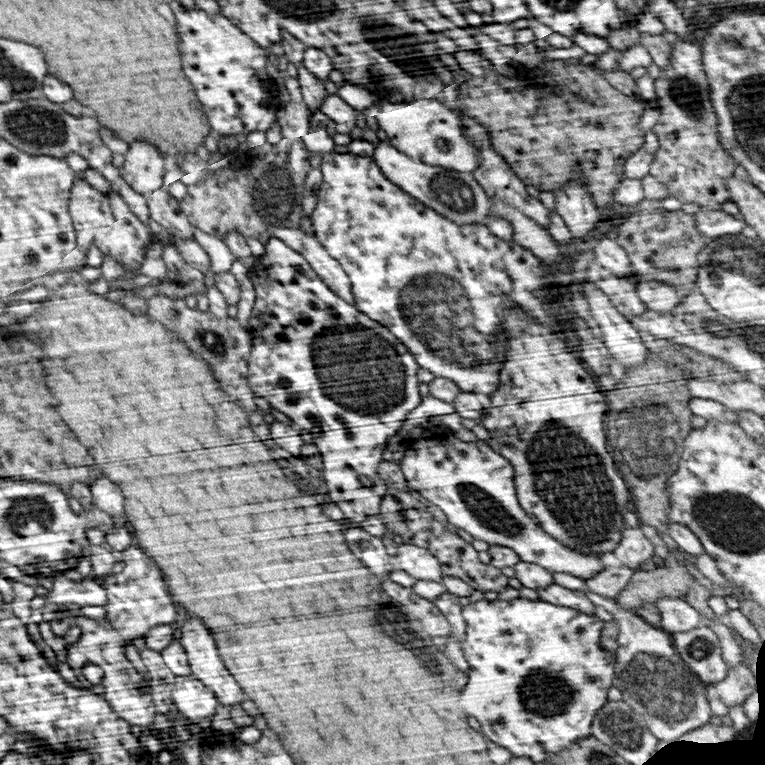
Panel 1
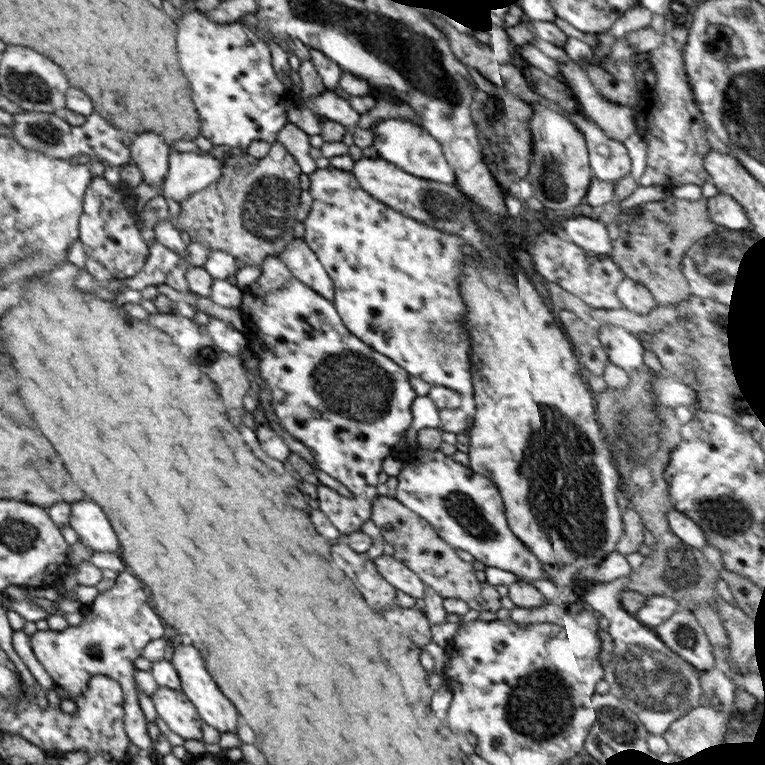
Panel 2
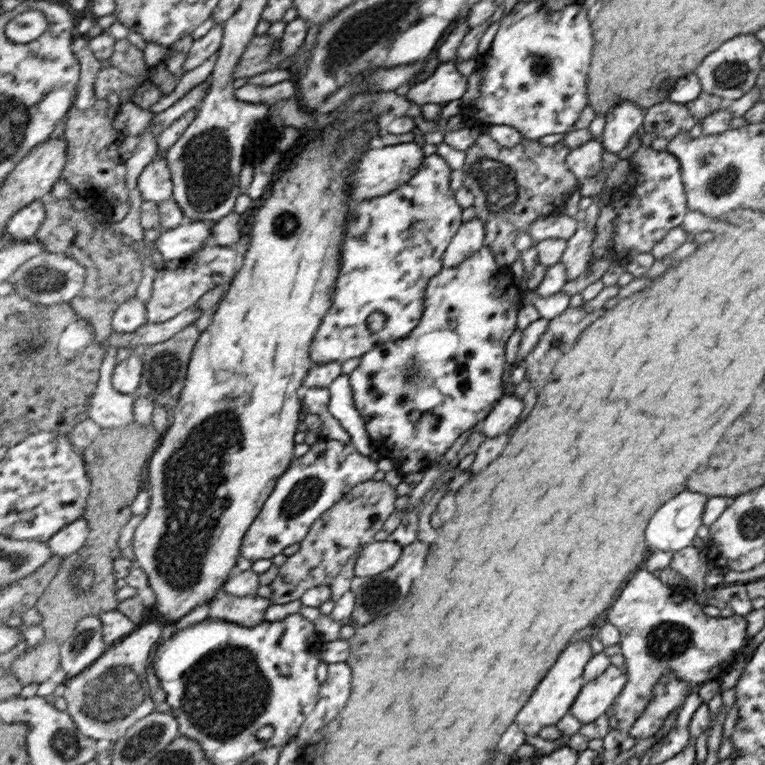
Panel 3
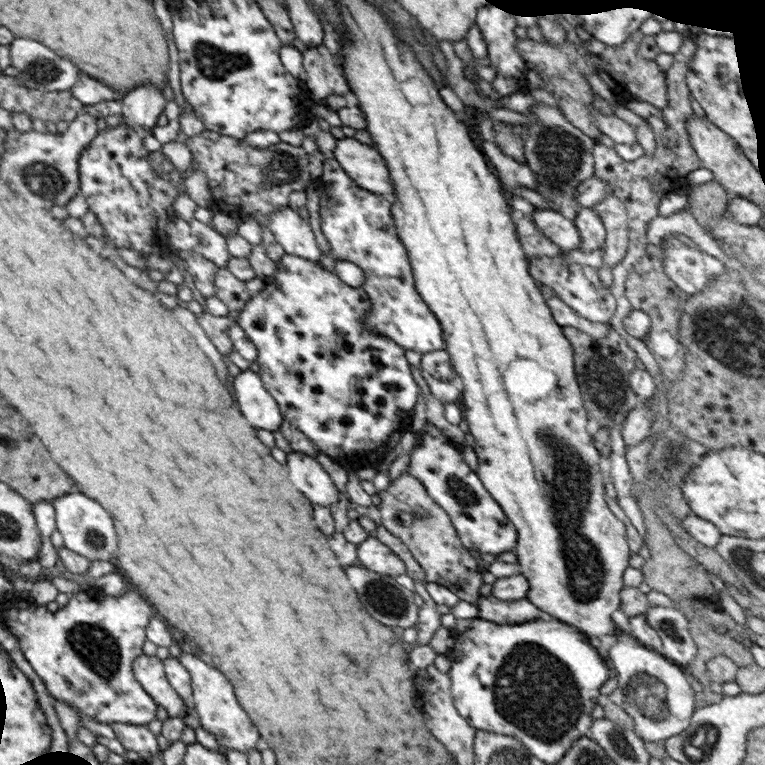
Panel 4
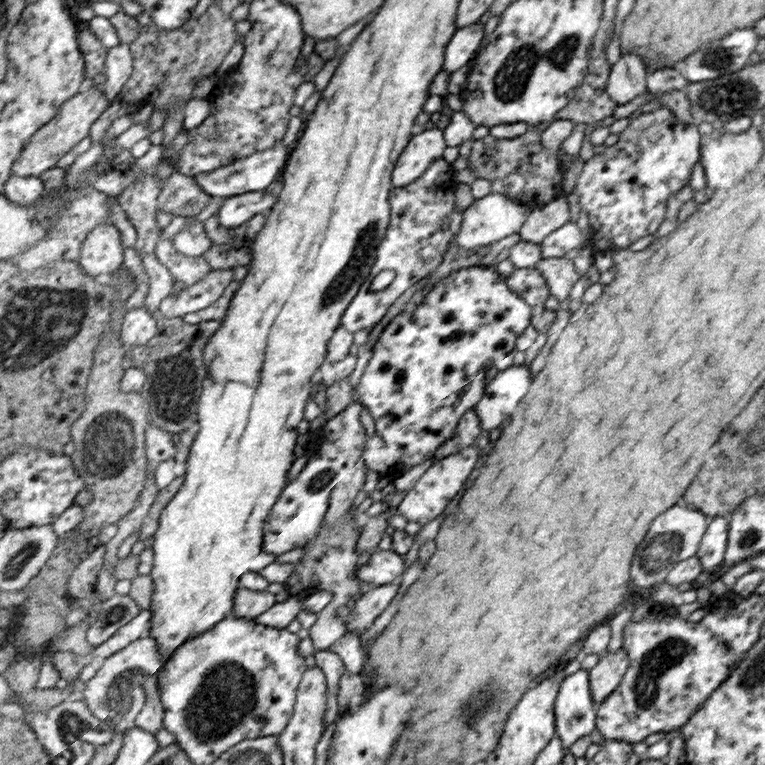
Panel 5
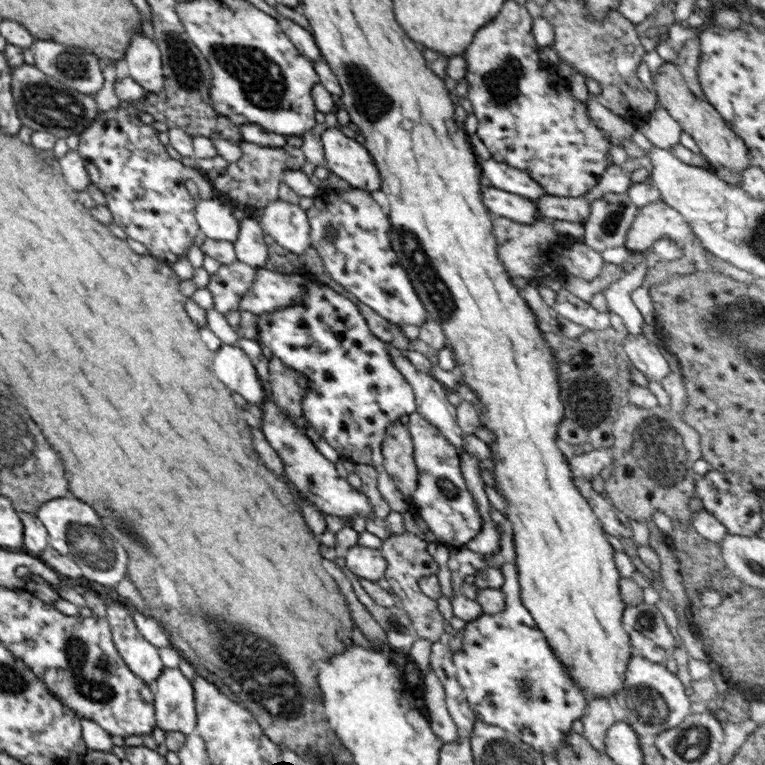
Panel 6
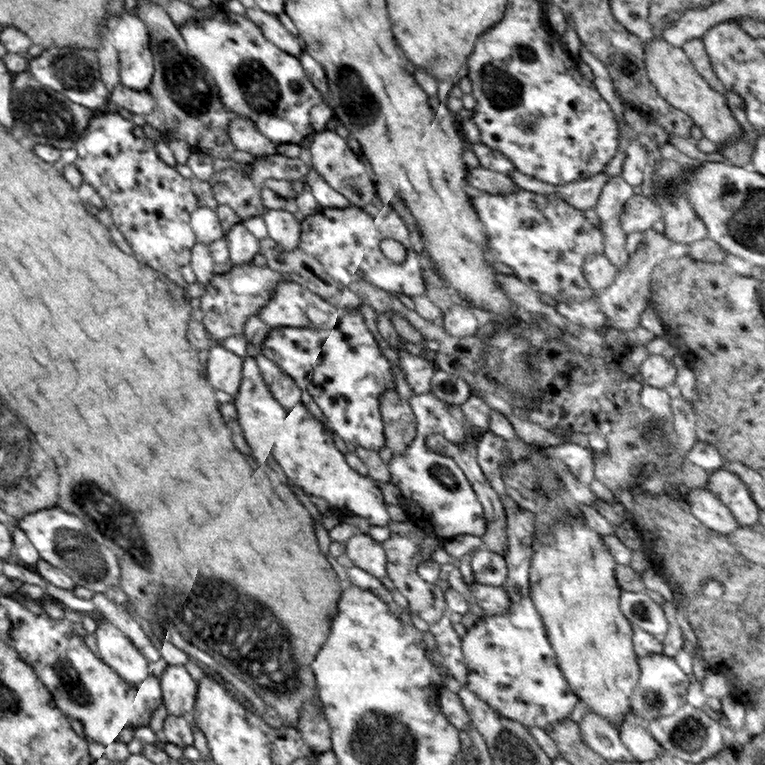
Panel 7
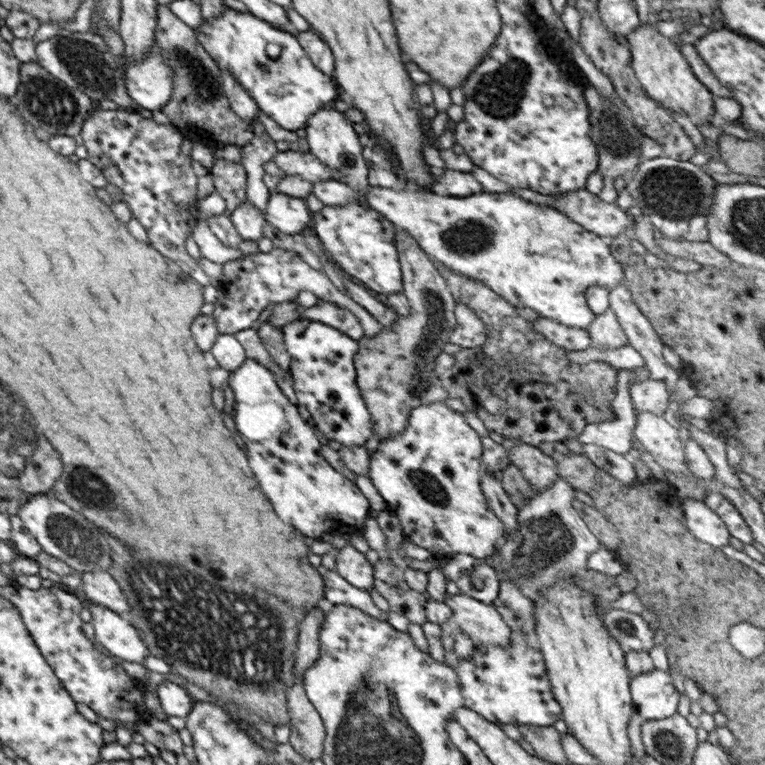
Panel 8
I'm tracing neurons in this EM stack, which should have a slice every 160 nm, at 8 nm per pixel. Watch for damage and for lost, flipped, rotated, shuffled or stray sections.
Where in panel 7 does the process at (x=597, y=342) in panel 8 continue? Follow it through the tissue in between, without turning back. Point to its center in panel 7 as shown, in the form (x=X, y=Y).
(x=630, y=295)

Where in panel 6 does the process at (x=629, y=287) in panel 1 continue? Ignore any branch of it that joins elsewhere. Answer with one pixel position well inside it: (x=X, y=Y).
(x=580, y=312)

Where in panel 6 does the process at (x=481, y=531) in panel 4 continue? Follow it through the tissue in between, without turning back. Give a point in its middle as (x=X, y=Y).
(x=442, y=499)

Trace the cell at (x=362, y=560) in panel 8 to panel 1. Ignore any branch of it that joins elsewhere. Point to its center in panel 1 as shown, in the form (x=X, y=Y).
(x=422, y=565)

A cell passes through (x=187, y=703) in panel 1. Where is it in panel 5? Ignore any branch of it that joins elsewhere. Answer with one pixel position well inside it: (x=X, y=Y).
(x=604, y=679)

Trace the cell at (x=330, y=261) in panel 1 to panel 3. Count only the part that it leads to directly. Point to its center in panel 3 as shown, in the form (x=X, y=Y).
(x=468, y=240)

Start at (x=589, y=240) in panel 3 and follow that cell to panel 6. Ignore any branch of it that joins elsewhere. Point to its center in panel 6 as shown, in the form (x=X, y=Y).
(x=230, y=284)

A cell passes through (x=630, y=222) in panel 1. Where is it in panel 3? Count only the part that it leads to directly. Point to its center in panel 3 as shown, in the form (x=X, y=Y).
(x=113, y=270)

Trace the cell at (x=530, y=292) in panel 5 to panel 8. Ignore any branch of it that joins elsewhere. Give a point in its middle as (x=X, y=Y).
(x=325, y=312)

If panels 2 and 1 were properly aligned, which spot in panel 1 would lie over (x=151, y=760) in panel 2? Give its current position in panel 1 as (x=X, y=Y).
(x=157, y=744)

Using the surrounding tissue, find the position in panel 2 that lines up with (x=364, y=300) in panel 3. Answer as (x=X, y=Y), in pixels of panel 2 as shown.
(x=402, y=312)

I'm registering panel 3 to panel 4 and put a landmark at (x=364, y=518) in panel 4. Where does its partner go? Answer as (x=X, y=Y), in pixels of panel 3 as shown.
(x=400, y=518)

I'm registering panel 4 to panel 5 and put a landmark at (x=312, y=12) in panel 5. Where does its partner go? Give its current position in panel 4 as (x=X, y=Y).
(x=463, y=21)

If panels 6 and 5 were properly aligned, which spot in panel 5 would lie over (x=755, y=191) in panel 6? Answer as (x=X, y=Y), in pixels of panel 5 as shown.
(x=20, y=182)

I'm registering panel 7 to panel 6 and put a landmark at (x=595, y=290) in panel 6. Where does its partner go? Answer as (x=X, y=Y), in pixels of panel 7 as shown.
(x=600, y=279)

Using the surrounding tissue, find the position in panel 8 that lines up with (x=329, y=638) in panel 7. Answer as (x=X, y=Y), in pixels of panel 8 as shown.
(x=324, y=649)

